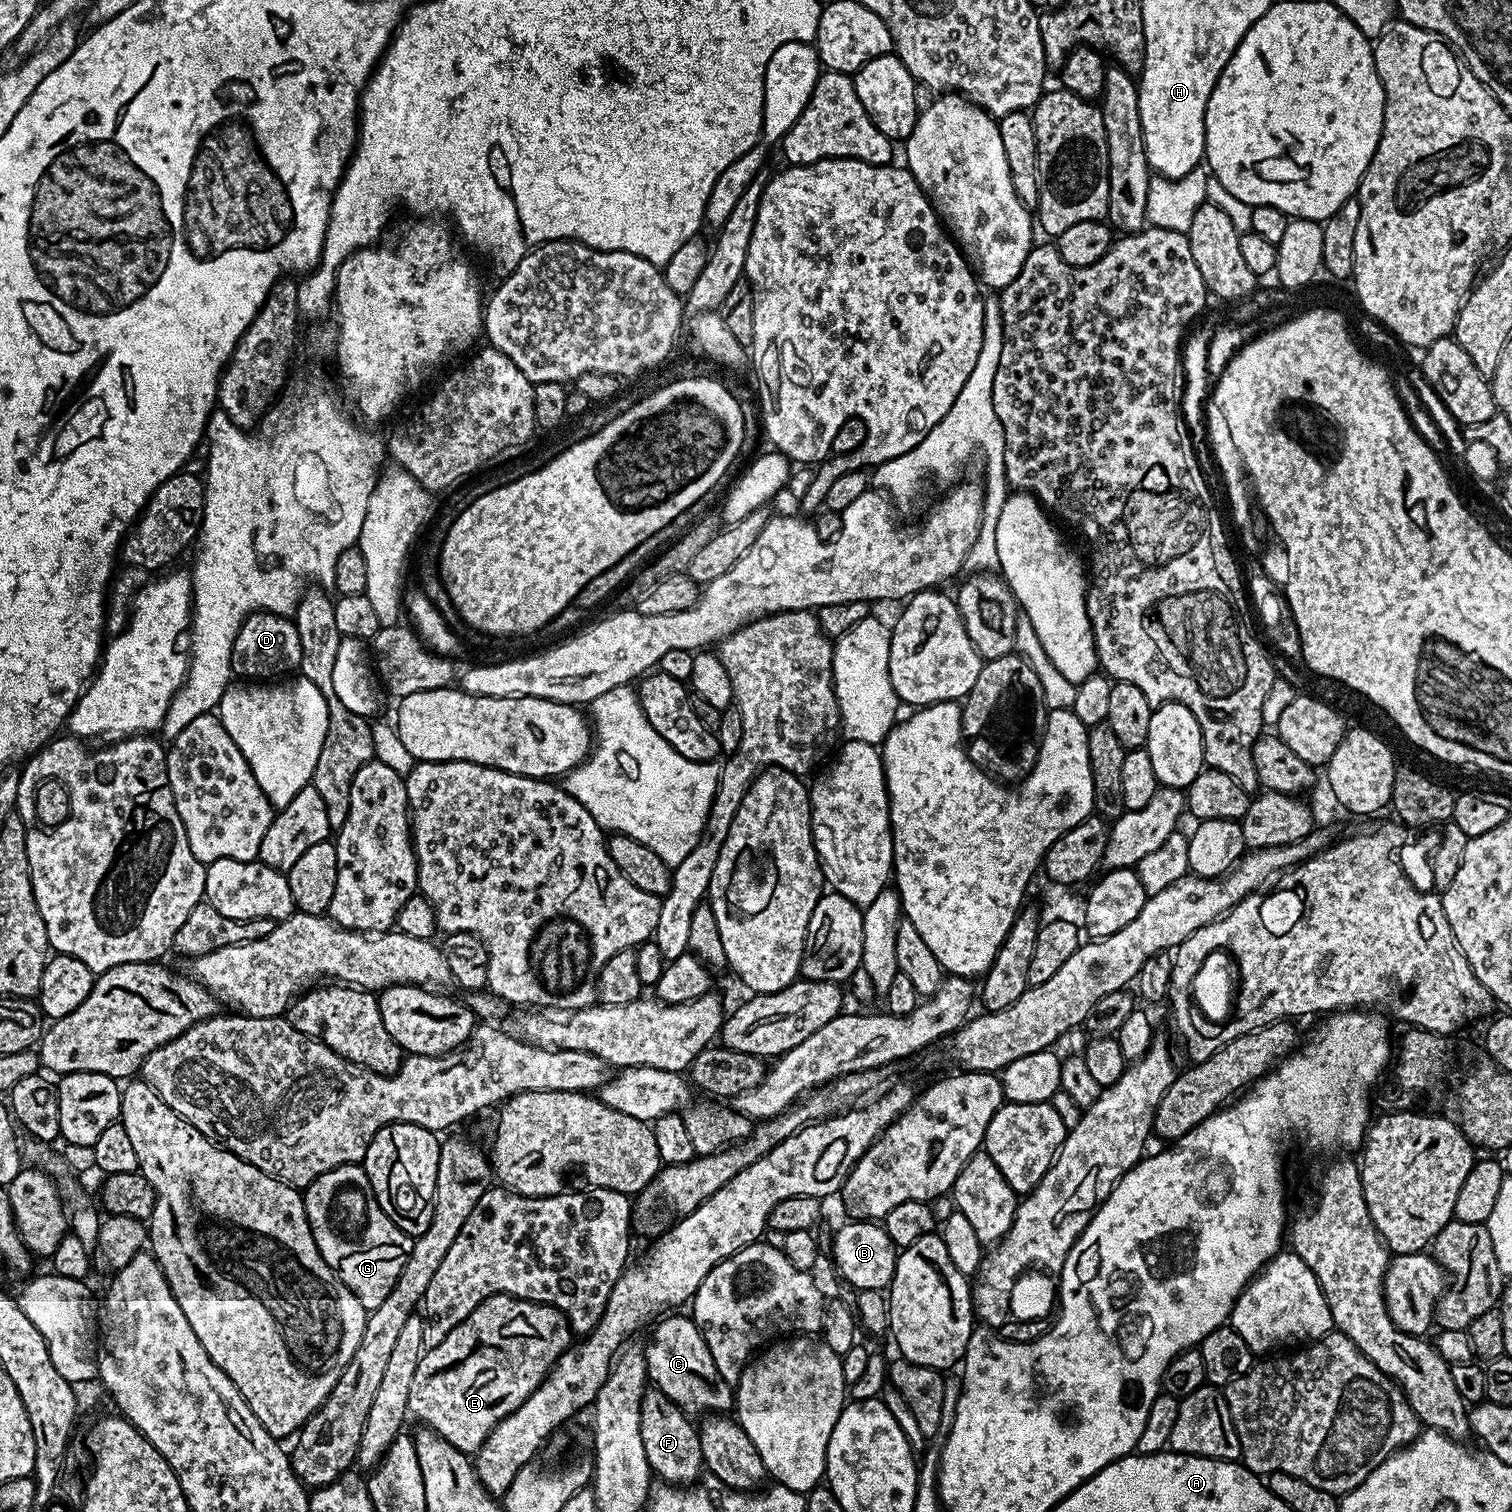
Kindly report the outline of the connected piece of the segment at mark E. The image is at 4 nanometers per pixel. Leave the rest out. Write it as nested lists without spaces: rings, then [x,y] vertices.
[[[491,1296],[486,1298],[467,1318],[458,1322],[458,1326],[454,1326],[454,1330],[450,1330],[450,1334],[446,1334],[446,1338],[442,1338],[442,1342],[438,1342],[438,1346],[427,1349],[424,1355],[420,1357],[418,1370],[414,1374],[414,1386],[410,1386],[408,1411],[413,1417],[417,1416],[420,1419],[419,1423],[423,1427],[433,1428],[442,1438],[446,1438],[446,1442],[450,1442],[450,1446],[458,1446],[458,1450],[475,1454],[482,1446],[482,1442],[486,1442],[490,1430],[494,1430],[494,1426],[498,1426],[504,1418],[514,1410],[518,1410],[518,1406],[522,1406],[522,1402],[526,1402],[526,1398],[530,1398],[530,1394],[534,1394],[534,1390],[538,1390],[541,1382],[548,1377],[548,1371],[555,1366],[556,1359],[569,1348],[573,1340],[574,1333],[572,1327],[568,1325],[567,1318],[554,1306],[539,1304],[533,1300],[523,1300],[517,1296]]]

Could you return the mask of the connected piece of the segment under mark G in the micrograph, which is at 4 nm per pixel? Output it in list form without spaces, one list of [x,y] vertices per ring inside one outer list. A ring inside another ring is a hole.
[[[347,1164],[346,1166],[338,1166],[334,1170],[330,1170],[326,1174],[322,1174],[313,1184],[308,1185],[302,1192],[304,1198],[304,1209],[308,1215],[310,1222],[310,1230],[314,1234],[314,1242],[318,1246],[318,1250],[322,1254],[322,1258],[326,1262],[326,1266],[330,1266],[336,1271],[336,1277],[347,1286],[358,1298],[358,1302],[362,1302],[362,1306],[366,1309],[374,1309],[382,1306],[382,1302],[386,1302],[386,1296],[390,1294],[390,1290],[394,1290],[394,1284],[398,1282],[398,1278],[402,1274],[402,1268],[406,1266],[406,1262],[412,1253],[413,1237],[407,1236],[405,1232],[393,1222],[387,1214],[382,1210],[382,1206],[378,1206],[374,1190],[370,1186],[370,1178],[365,1174],[363,1167],[360,1164]]]

